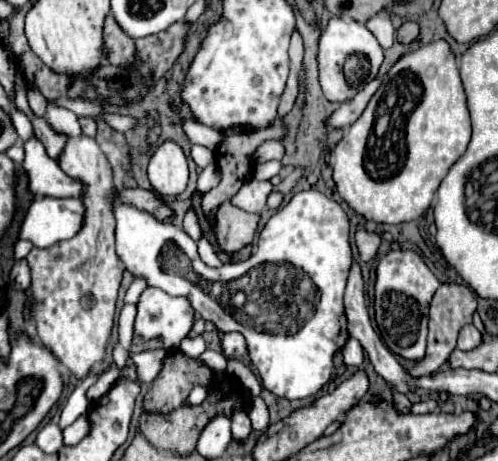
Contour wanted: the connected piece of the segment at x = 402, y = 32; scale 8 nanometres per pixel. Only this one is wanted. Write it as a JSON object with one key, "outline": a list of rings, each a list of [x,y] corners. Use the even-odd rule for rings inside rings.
{"outline":[[[407,21],[397,29],[397,41],[399,43],[411,43],[419,35],[419,25],[415,21]]]}

